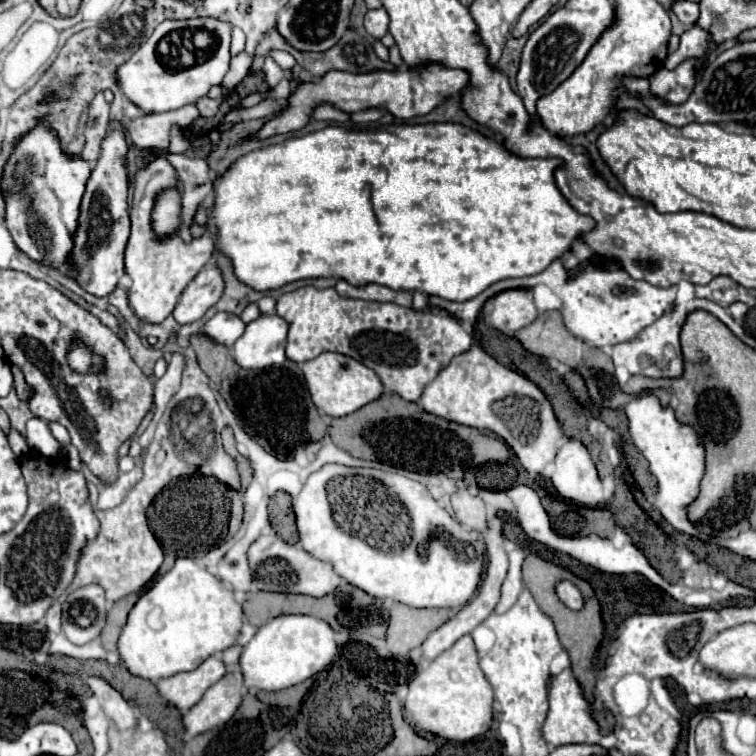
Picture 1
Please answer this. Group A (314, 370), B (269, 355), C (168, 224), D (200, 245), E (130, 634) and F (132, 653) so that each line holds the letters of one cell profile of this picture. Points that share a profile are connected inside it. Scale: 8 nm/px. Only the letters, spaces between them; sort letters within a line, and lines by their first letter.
A
B
C
D
E F

